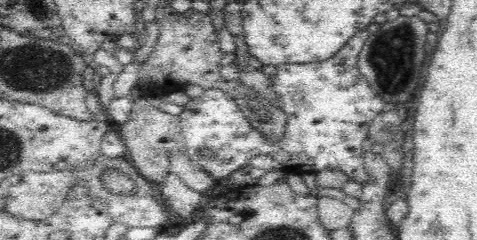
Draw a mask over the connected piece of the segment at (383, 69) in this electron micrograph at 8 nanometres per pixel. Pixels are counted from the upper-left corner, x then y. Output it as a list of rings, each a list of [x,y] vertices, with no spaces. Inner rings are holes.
[[[399,16],[396,21],[387,21],[375,35],[370,34],[364,42],[358,59],[358,68],[388,107],[407,101],[420,90],[427,66],[425,45],[428,34],[429,25],[420,21],[419,17]],[[390,51],[394,55],[390,55]]]

